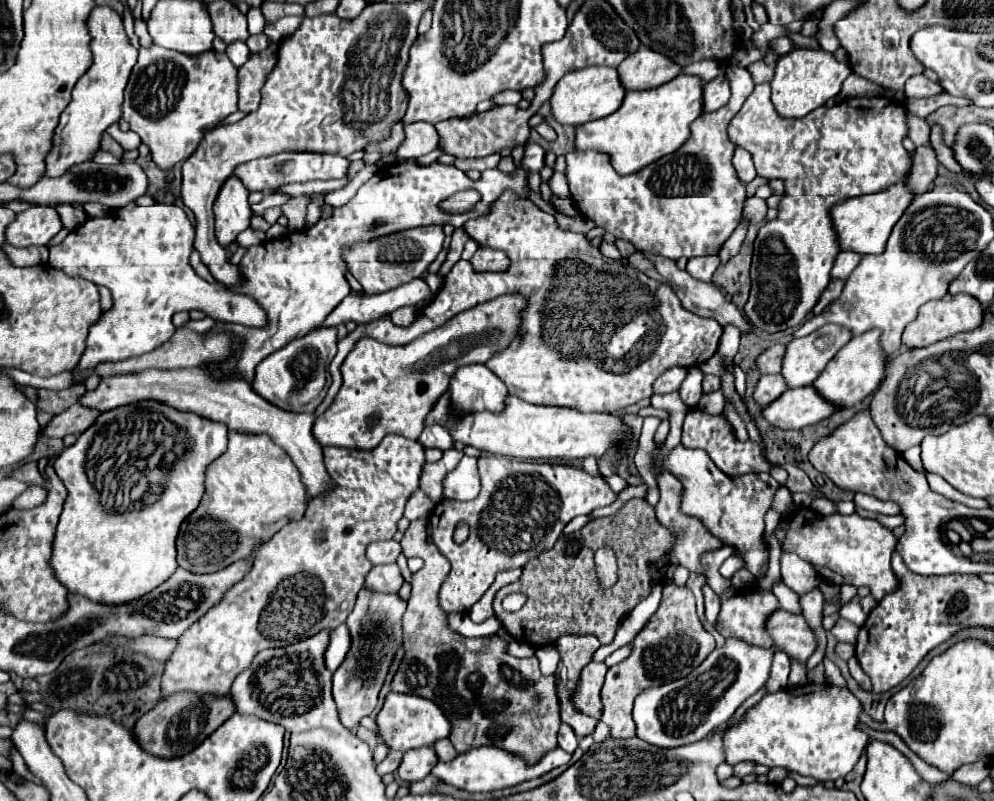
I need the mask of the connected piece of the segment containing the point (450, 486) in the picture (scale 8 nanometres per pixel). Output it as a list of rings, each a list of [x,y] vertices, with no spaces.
[[[463,456],[454,470],[442,482],[442,500],[474,500],[480,492],[480,477],[477,466],[478,458]]]

